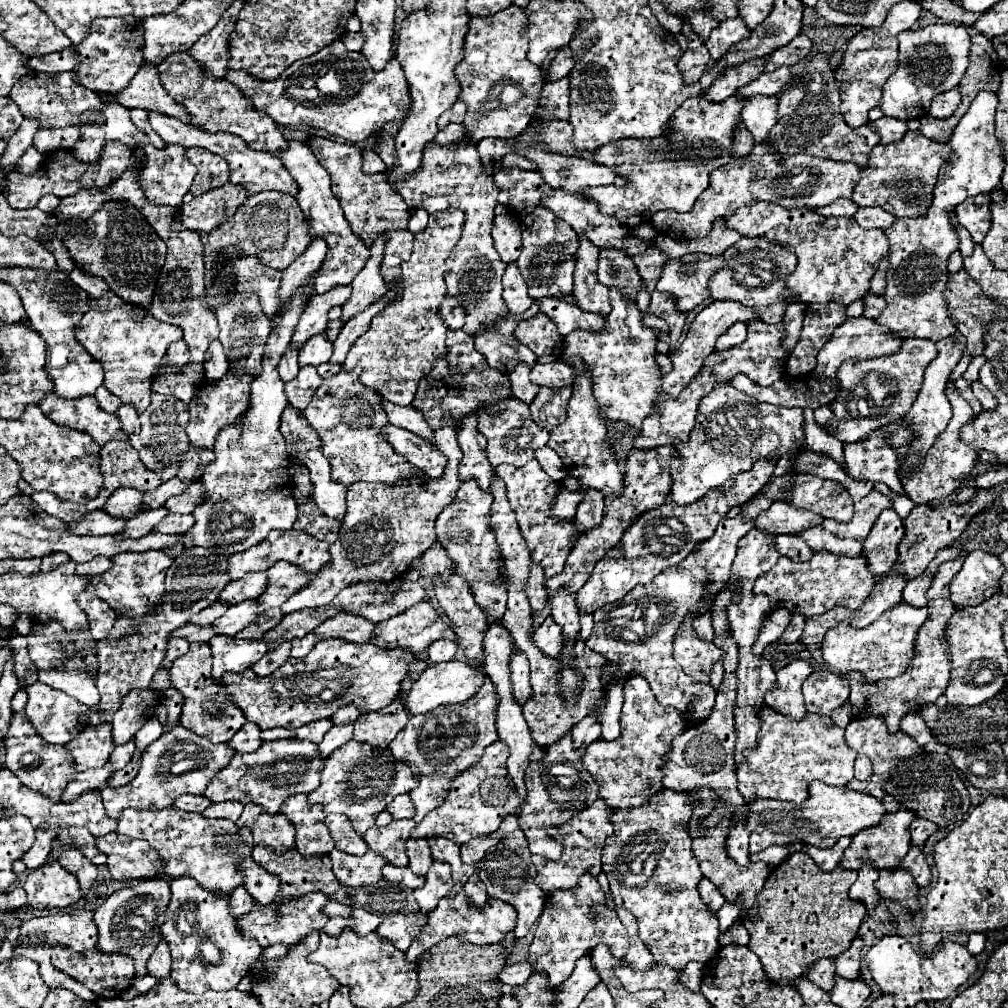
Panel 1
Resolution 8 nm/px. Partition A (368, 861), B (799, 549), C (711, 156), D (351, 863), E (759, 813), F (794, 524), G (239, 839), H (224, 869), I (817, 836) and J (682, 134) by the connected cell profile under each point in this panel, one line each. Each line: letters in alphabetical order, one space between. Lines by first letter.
A D
B
C J
E I
F
G H

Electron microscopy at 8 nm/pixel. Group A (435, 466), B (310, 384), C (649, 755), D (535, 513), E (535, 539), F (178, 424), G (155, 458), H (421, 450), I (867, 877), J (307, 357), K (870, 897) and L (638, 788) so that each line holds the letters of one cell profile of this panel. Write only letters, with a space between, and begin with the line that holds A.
A H
B
C L
D E
F G
I K
J

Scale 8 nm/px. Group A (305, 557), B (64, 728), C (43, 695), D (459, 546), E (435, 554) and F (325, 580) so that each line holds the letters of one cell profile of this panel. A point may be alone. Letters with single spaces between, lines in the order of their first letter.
A
B C
D
E
F

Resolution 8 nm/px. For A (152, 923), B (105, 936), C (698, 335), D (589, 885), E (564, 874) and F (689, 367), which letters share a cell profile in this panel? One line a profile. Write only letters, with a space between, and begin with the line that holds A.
A B
C F
D
E

